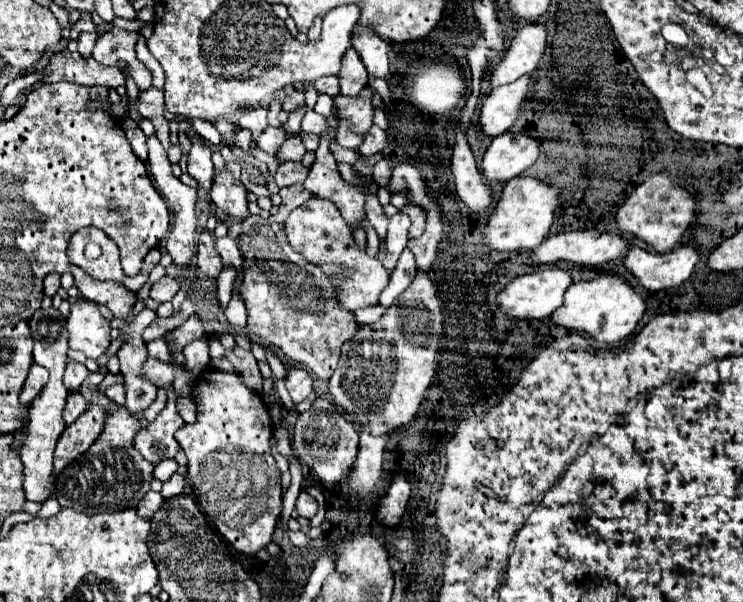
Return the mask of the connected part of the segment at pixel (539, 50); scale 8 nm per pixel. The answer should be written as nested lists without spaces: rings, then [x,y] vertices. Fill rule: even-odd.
[[[528,22],[518,36],[510,42],[506,56],[492,68],[490,86],[502,86],[518,80],[524,74],[532,74],[546,52],[546,26],[538,22]]]

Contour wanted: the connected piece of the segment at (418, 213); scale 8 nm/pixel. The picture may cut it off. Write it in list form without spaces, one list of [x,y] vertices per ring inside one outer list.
[[[404,206],[402,208],[410,218],[412,218],[412,226],[410,226],[410,232],[408,232],[408,236],[410,238],[416,238],[416,236],[420,236],[420,234],[424,234],[424,228],[426,228],[426,212],[424,212],[424,208],[420,208],[420,206]]]

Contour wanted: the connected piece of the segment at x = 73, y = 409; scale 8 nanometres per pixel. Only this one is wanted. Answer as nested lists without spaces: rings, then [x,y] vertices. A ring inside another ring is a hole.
[[[70,392],[66,400],[66,408],[64,408],[64,422],[72,424],[86,410],[86,404],[88,402],[80,392]]]

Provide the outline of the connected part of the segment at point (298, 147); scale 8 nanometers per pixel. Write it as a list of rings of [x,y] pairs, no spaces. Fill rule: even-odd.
[[[298,134],[290,136],[290,138],[280,146],[280,150],[278,150],[278,158],[282,158],[282,160],[292,160],[292,162],[302,160],[304,154],[306,154],[304,140],[302,140]]]

